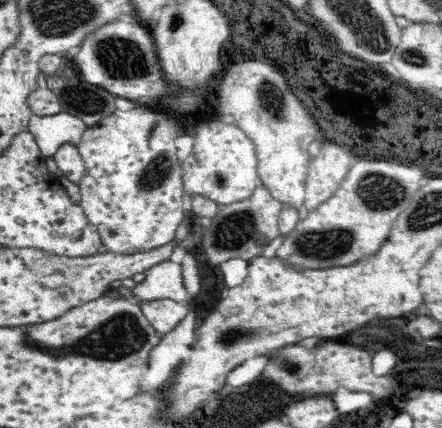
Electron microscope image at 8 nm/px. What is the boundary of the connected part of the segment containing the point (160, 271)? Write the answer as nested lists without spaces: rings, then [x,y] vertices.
[[[164,261],[145,271],[146,279],[131,290],[131,299],[141,305],[142,300],[174,299],[182,301],[187,293],[182,283],[181,267]]]

